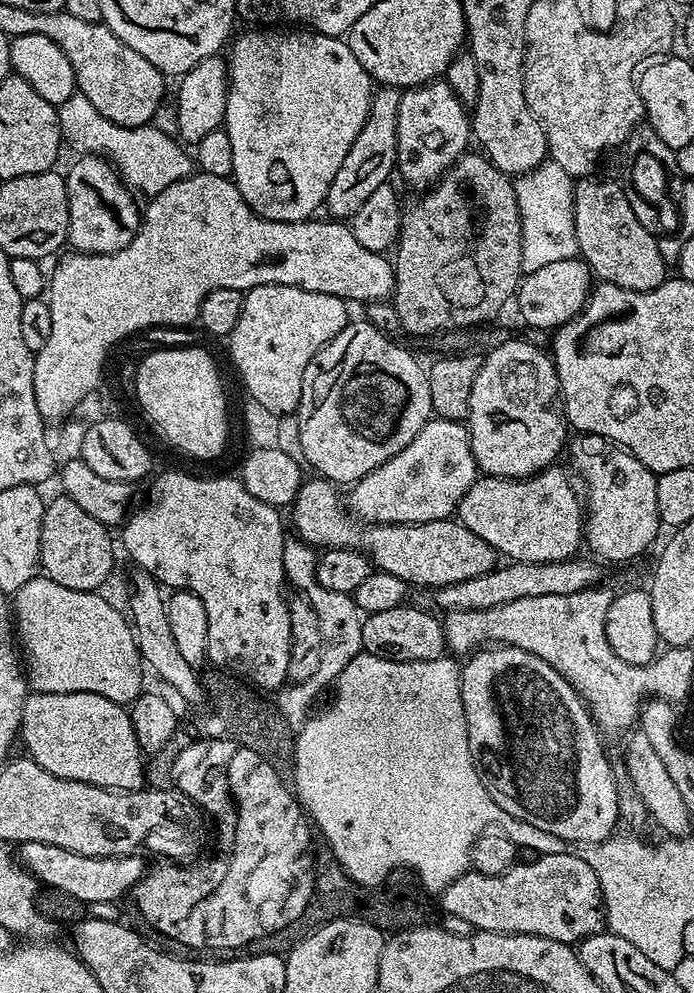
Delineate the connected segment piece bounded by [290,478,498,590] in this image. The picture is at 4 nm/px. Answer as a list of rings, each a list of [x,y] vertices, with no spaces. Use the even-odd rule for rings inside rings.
[[[323,478],[305,479],[300,485],[295,500],[290,505],[292,524],[295,535],[312,545],[317,550],[329,548],[357,548],[363,552],[379,571],[394,574],[394,578],[402,578],[410,586],[421,584],[424,588],[435,590],[442,586],[450,586],[454,582],[466,582],[466,578],[478,578],[478,574],[486,574],[497,567],[498,554],[474,530],[466,530],[459,519],[449,518],[422,522],[421,524],[369,524],[357,522],[350,515],[342,496],[339,496],[337,485]]]

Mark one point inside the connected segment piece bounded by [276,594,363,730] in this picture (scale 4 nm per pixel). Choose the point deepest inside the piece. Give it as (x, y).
(340, 623)

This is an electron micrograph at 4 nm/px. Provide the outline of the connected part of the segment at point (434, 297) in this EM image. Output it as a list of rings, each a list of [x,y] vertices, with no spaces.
[[[472,150],[460,157],[435,184],[427,189],[428,192],[417,204],[403,209],[400,217],[400,239],[394,245],[394,267],[396,269],[396,291],[394,305],[400,319],[400,327],[412,336],[432,336],[435,332],[452,332],[455,328],[472,328],[475,324],[484,324],[492,320],[504,308],[508,299],[517,295],[524,267],[522,266],[522,226],[520,211],[516,198],[516,187],[509,177],[505,176],[492,164],[487,156]]]

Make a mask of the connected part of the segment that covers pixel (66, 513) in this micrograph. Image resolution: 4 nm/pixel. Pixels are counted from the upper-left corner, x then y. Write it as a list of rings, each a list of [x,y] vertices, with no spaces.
[[[60,494],[57,500],[49,499],[44,506],[42,538],[40,539],[40,567],[43,575],[66,586],[66,590],[95,592],[103,589],[112,572],[112,536],[109,525],[90,518],[78,502]]]

